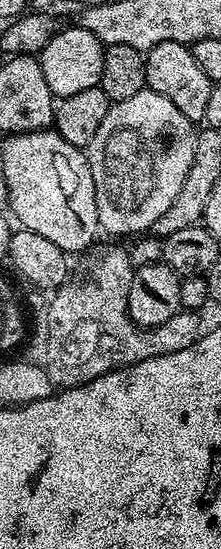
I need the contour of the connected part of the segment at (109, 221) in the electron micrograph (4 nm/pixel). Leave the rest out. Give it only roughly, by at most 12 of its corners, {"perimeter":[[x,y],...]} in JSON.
{"perimeter":[[149,88],[110,103],[87,149],[102,233],[163,218],[197,134]]}

